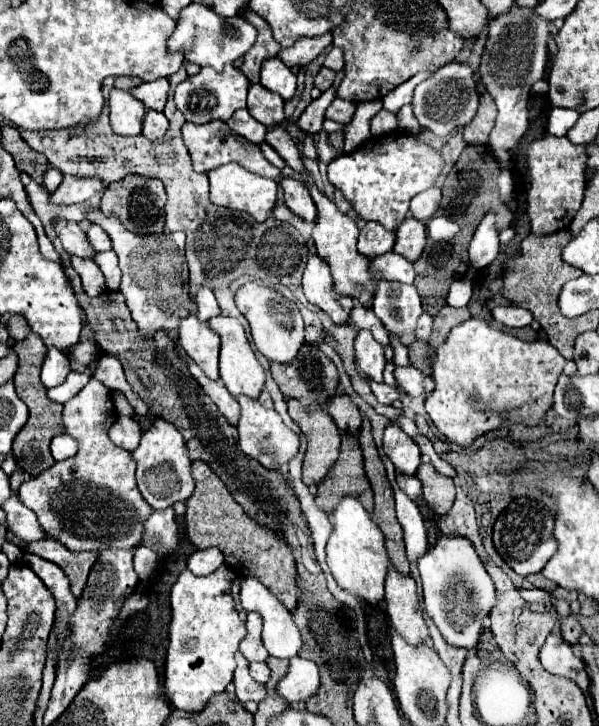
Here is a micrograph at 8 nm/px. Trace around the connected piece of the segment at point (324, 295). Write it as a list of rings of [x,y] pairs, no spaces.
[[[317,254],[309,256],[307,268],[303,272],[303,292],[307,302],[321,308],[335,324],[349,322],[353,298],[335,294],[329,266]]]

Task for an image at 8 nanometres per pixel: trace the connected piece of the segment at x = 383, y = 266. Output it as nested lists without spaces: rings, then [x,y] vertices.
[[[387,252],[383,256],[377,256],[373,262],[371,262],[371,270],[375,272],[381,272],[385,280],[391,280],[391,282],[403,282],[403,284],[411,284],[411,280],[415,278],[415,272],[413,272],[413,264],[395,254],[395,252]]]

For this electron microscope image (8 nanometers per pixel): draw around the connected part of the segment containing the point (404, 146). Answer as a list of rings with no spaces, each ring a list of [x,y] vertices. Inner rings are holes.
[[[393,132],[369,138],[359,148],[331,160],[329,182],[343,192],[347,202],[365,222],[379,222],[385,230],[395,232],[409,214],[409,202],[415,194],[431,188],[445,166],[443,156],[413,134]]]

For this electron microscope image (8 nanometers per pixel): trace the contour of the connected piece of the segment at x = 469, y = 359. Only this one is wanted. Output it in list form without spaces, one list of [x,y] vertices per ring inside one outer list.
[[[471,318],[457,328],[451,330],[447,342],[437,350],[435,362],[433,362],[433,380],[435,390],[425,400],[427,414],[431,416],[437,430],[451,442],[455,442],[461,448],[469,448],[475,438],[499,430],[509,428],[513,424],[525,424],[525,426],[537,426],[543,416],[553,408],[553,390],[557,384],[557,378],[561,374],[575,374],[577,366],[571,360],[565,360],[557,348],[553,348],[545,340],[535,342],[523,342],[515,338],[513,334],[505,334],[499,330],[493,330],[485,320]]]

